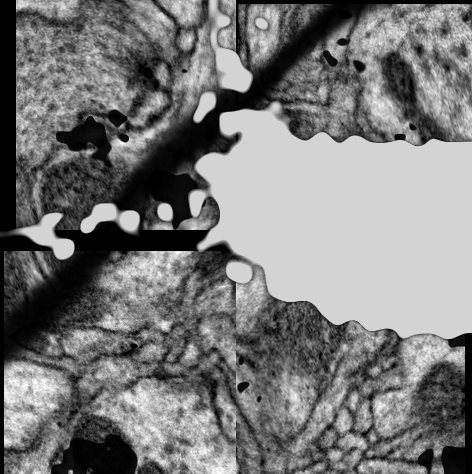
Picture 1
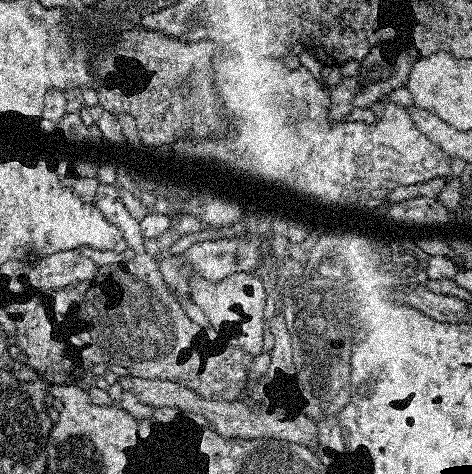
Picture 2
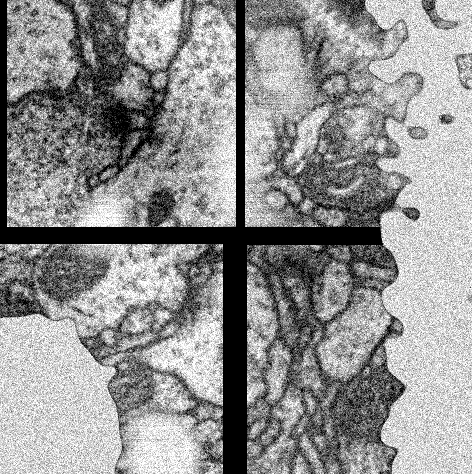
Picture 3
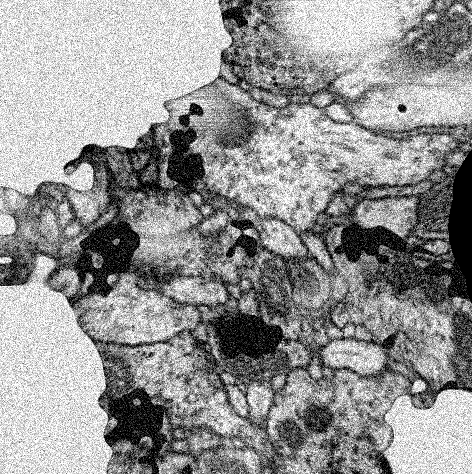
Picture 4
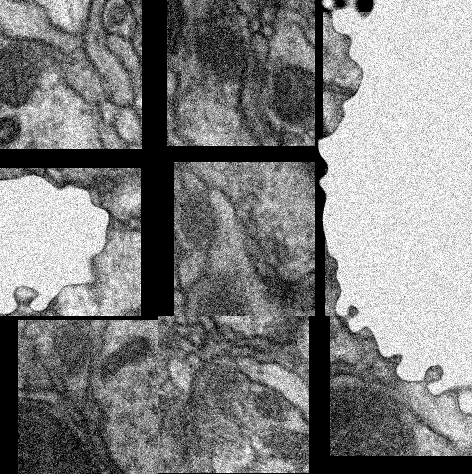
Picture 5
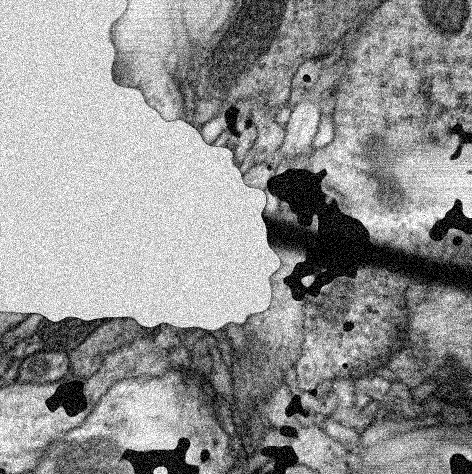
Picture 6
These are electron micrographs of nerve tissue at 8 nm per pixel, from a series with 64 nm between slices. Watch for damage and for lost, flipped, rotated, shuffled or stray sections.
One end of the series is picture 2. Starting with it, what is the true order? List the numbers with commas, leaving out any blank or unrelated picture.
2, 5, 3, 1, 4, 6

